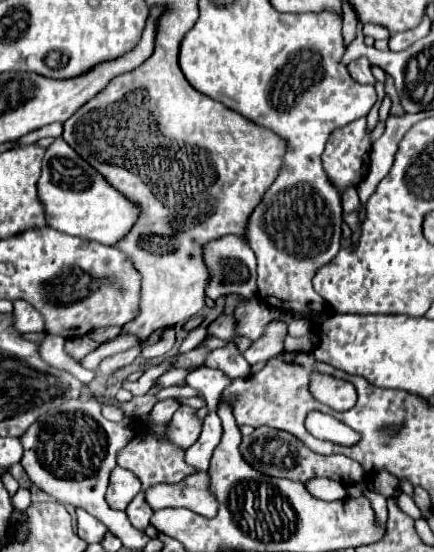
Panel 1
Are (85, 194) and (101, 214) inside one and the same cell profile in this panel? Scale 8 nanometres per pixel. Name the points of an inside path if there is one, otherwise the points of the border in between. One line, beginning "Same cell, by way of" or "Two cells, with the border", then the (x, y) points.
Same cell, by way of (96, 202)

